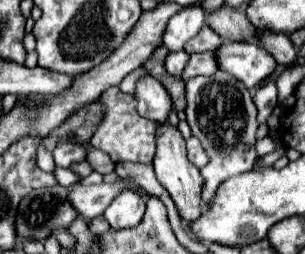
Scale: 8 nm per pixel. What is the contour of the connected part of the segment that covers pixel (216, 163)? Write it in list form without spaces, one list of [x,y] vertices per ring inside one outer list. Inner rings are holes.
[[[216,71],[210,77],[196,77],[186,81],[186,121],[210,157],[208,165],[200,169],[204,177],[202,201],[210,205],[220,183],[234,175],[252,171],[258,159],[254,149],[258,131],[256,105],[252,103],[250,91],[238,79],[232,79],[232,75],[224,71]]]

